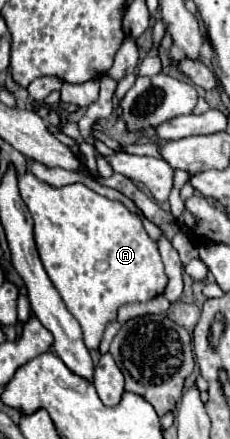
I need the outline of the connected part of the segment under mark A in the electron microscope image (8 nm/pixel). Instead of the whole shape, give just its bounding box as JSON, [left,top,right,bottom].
[19,171,167,351]

